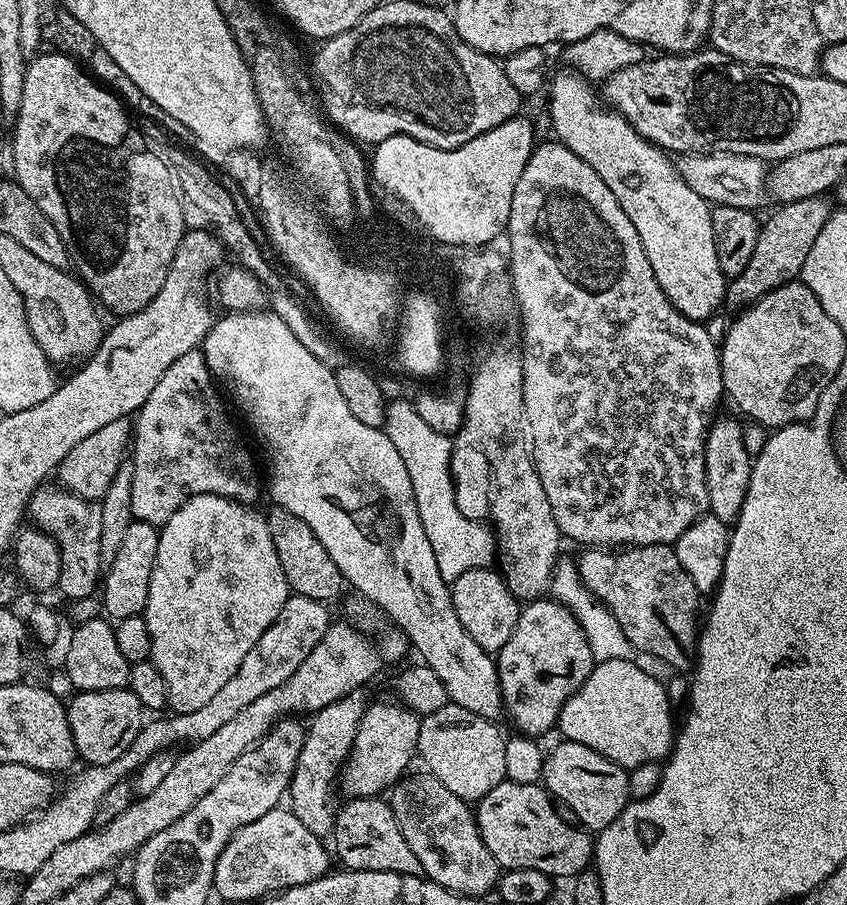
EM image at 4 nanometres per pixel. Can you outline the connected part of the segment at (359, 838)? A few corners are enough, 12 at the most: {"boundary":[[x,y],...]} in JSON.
{"boundary":[[389,801],[339,805],[330,833],[348,870],[421,875]]}

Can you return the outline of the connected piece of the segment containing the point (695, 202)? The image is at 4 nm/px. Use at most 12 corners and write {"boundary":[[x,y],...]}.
{"boundary":[[583,75],[546,88],[555,139],[610,186],[662,294],[726,300],[712,208]]}

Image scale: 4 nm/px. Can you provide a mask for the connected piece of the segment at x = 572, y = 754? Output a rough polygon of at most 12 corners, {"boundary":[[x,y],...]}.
{"boundary":[[564,740],[542,784],[585,829],[630,802],[622,766]]}

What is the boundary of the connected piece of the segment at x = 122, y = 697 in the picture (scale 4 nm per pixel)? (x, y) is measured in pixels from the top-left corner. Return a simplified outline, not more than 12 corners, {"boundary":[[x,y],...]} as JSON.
{"boundary":[[128,687],[77,691],[66,707],[77,757],[122,758],[146,723]]}

